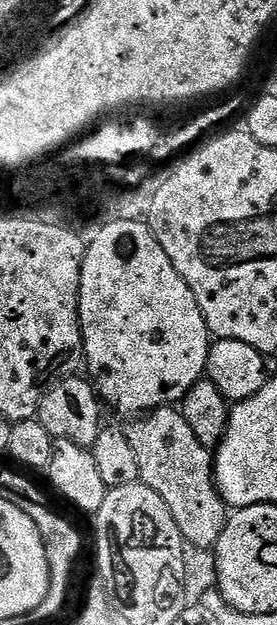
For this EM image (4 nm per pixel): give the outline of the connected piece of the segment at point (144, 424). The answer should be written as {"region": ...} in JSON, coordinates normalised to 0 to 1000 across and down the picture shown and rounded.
{"region":[[[635,651],[556,653],[469,678],[480,680],[458,685],[458,696],[502,739],[505,773],[545,778],[603,803],[603,816],[617,816],[671,872],[780,878],[834,819],[769,766],[773,725],[704,701],[704,688],[675,682]]]}

